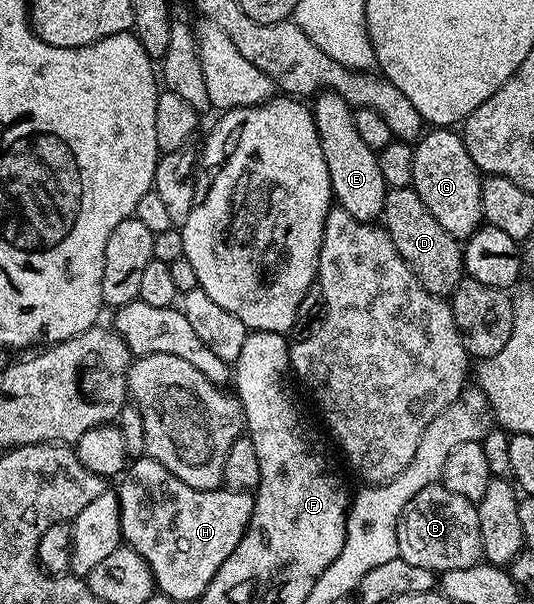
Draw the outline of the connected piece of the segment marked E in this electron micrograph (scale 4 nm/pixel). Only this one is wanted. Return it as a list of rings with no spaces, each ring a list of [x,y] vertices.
[[[323,91],[313,100],[312,110],[320,149],[324,149],[324,162],[328,164],[333,202],[352,213],[356,221],[372,223],[381,220],[388,188],[380,173],[377,154],[368,149],[368,144],[360,138],[360,132],[356,129],[355,108],[334,91]]]

